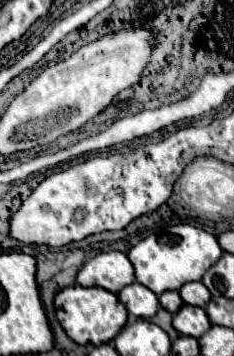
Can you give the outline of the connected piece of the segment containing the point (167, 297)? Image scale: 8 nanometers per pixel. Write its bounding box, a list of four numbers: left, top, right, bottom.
[158,291,182,313]

